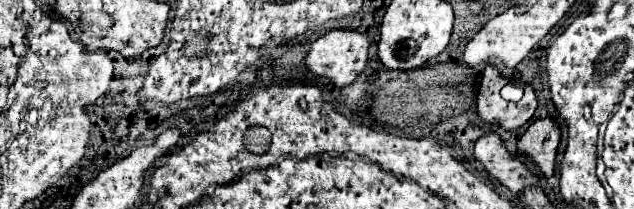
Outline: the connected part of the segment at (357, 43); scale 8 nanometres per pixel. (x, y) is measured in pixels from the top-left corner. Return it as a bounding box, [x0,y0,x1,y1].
[305,29,369,89]

